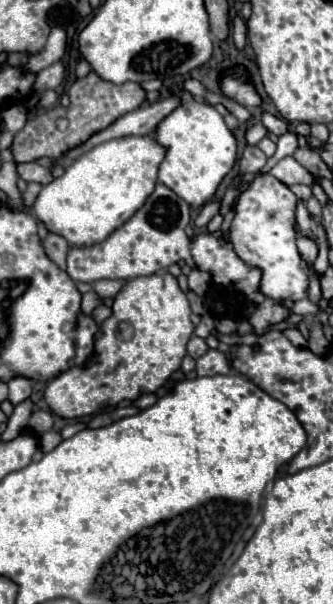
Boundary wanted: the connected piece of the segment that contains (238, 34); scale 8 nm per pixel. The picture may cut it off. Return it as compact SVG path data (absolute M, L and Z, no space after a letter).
M235 18L233 20L233 40L235 40L235 46L239 50L245 48L245 40L247 40L247 26L245 26L245 20L243 18Z

